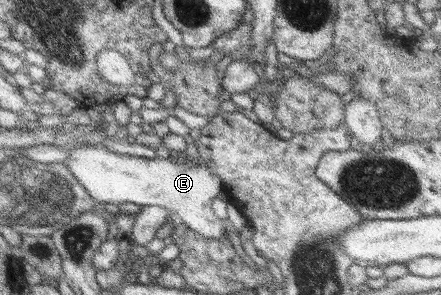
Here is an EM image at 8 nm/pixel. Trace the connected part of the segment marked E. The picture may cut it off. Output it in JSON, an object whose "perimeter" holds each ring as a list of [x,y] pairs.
{"perimeter":[[[81,146],[69,150],[69,156],[63,163],[79,183],[99,205],[101,204],[138,204],[139,206],[166,208],[177,214],[177,222],[187,226],[196,234],[220,241],[225,237],[225,220],[215,215],[211,208],[212,200],[226,191],[219,177],[213,175],[207,167],[195,162],[156,157],[155,159],[137,158],[137,156],[119,155],[103,146]]]}

